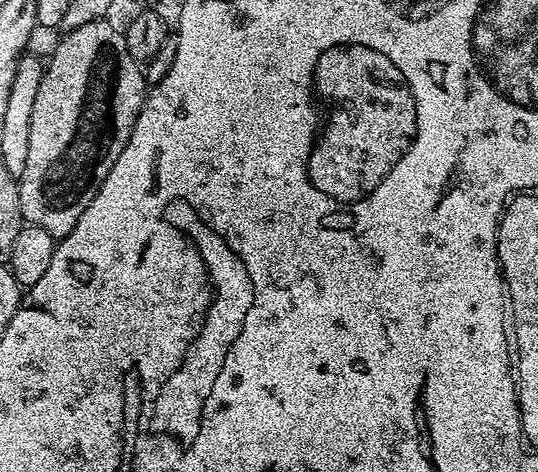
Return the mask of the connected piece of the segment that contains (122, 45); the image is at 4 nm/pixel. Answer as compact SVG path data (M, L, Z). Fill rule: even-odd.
M107 17L97 21L89 21L89 25L81 25L62 36L64 39L56 45L51 60L49 58L46 60L43 76L41 77L41 89L37 89L37 101L33 104L33 122L29 125L29 157L25 160L25 173L18 176L17 179L20 193L20 209L23 214L24 224L45 229L45 233L49 233L57 241L64 239L75 228L81 213L85 213L85 209L89 209L89 201L93 201L93 197L97 197L105 177L109 177L109 173L113 169L113 161L117 161L117 157L121 157L121 149L125 149L125 145L133 133L133 125L141 113L143 100L147 98L149 90L144 68L129 53L126 34L120 28L118 31L110 23L111 21Z

